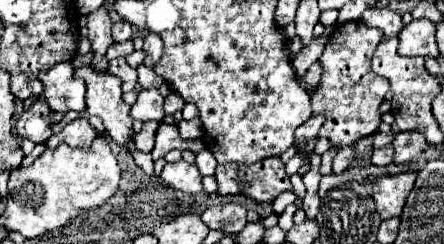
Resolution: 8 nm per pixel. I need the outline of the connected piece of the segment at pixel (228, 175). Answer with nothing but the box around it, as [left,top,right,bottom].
[214,155,294,203]

